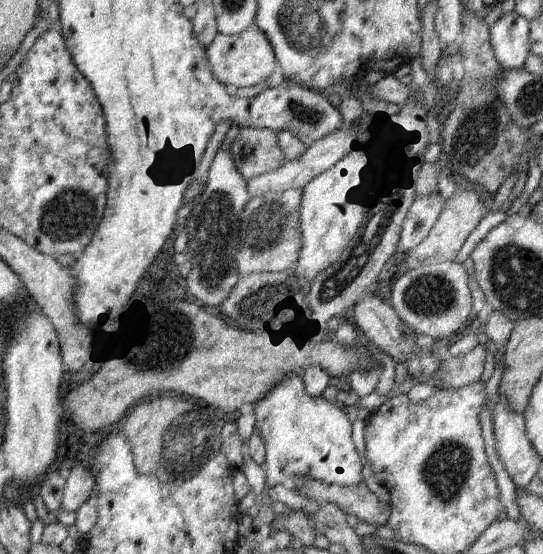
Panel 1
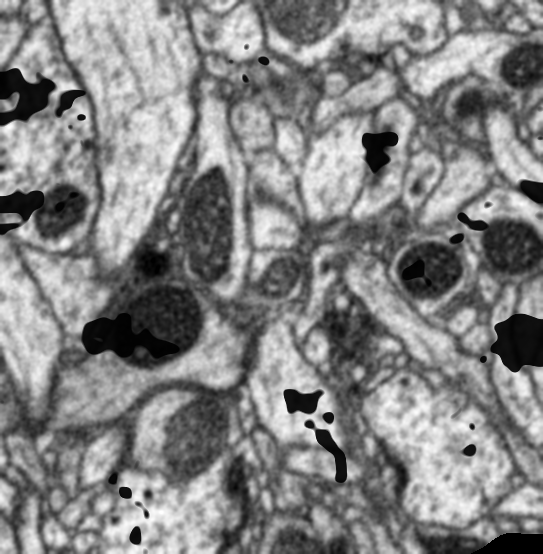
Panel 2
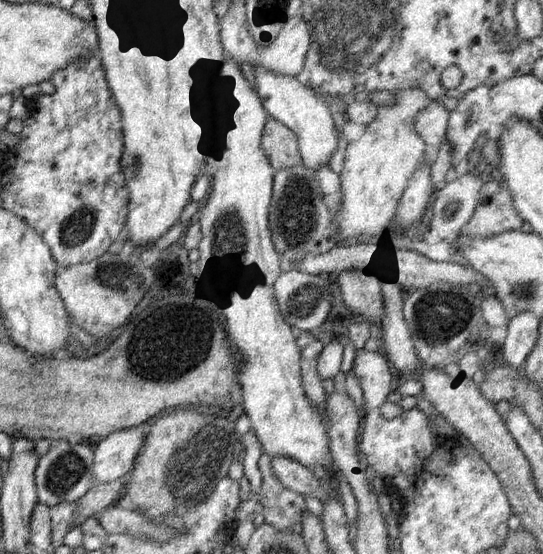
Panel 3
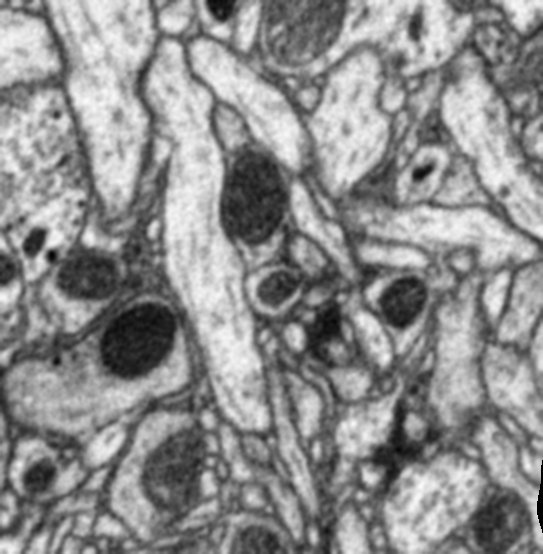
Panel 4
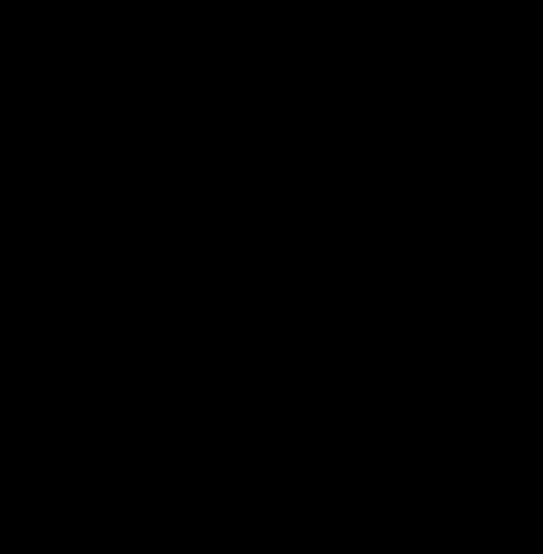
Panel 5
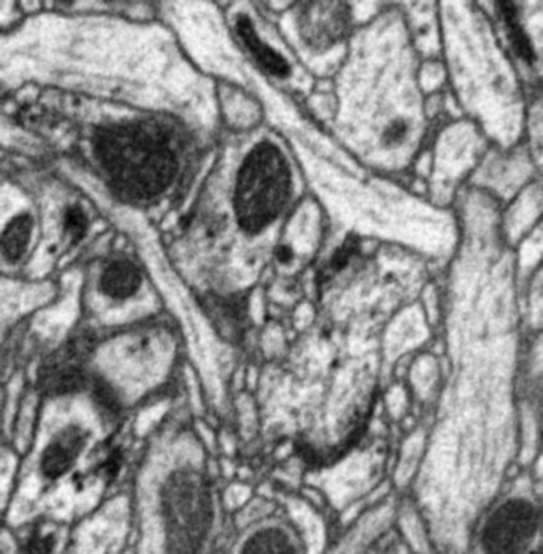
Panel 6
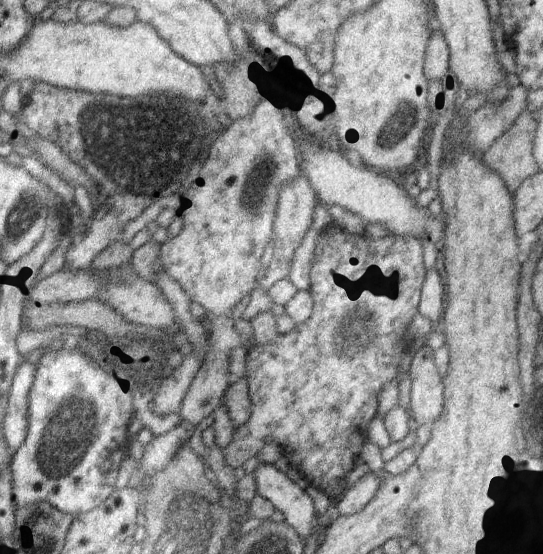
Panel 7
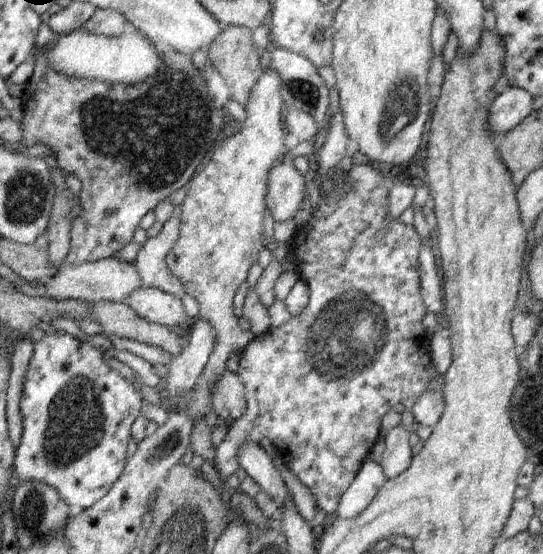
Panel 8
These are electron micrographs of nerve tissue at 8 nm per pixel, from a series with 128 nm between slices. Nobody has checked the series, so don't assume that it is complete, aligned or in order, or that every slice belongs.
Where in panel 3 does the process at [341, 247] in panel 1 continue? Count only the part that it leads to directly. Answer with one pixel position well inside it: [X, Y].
[378, 168]

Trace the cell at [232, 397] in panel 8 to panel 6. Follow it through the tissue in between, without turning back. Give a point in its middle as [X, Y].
[247, 418]

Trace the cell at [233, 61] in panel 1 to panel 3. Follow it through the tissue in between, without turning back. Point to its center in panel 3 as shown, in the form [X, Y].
[286, 56]

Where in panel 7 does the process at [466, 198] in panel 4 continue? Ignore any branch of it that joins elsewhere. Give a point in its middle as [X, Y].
[512, 156]

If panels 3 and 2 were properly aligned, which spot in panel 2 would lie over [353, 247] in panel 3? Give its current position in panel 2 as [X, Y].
[330, 215]

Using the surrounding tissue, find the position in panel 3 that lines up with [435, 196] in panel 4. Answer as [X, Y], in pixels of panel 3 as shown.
[475, 217]

